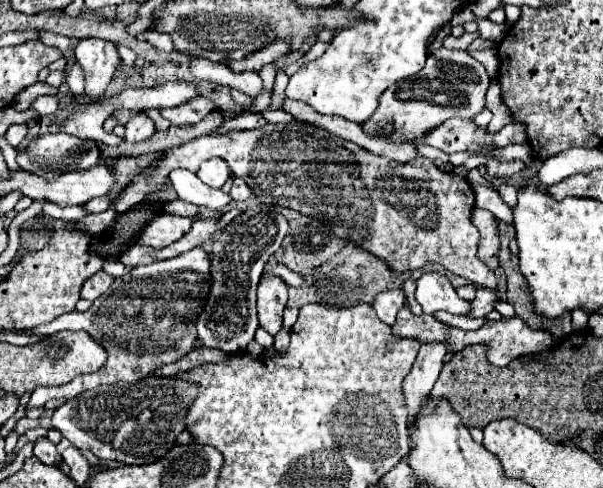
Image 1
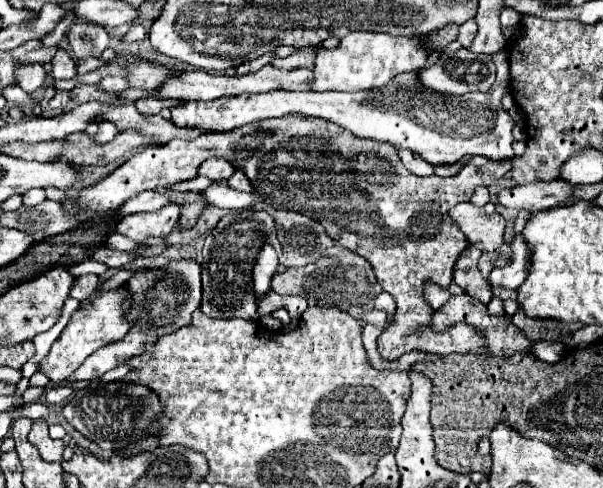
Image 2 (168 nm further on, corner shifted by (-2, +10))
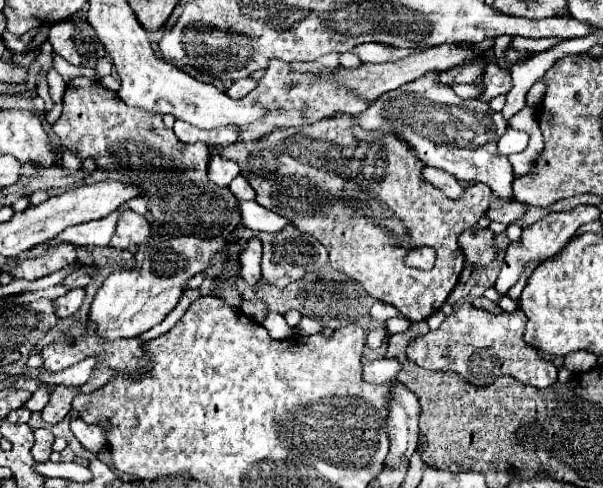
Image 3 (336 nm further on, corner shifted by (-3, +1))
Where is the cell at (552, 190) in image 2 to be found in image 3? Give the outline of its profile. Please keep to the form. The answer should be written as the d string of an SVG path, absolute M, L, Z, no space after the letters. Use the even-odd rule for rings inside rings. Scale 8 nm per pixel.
M501 201L501 203L493 205L493 207L489 207L489 209L485 211L485 217L489 217L491 221L509 225L511 221L523 217L525 207L527 207L527 205L523 205L523 203L519 203L519 201Z

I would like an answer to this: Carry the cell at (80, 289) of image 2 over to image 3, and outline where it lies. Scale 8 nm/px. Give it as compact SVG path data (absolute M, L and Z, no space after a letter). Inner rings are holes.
M71 289L67 295L55 299L57 317L61 317L61 319L71 317L81 307L83 299L85 299L85 289Z

